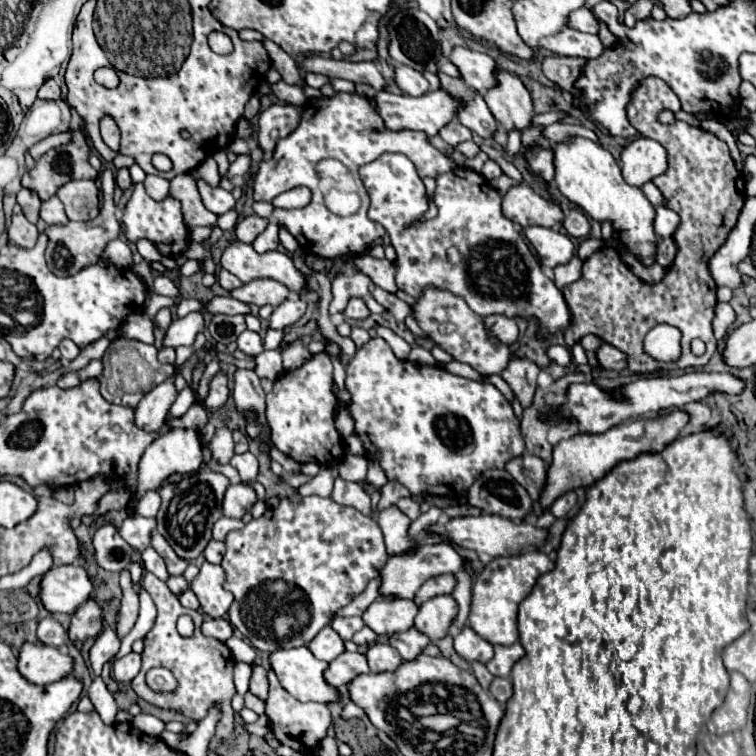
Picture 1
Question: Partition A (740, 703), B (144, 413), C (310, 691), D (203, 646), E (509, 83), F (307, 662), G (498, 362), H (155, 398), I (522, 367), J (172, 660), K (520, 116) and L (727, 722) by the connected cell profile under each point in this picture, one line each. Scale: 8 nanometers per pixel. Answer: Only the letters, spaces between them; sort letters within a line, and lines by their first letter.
A L
B H
C F
D J
E K
G
I

